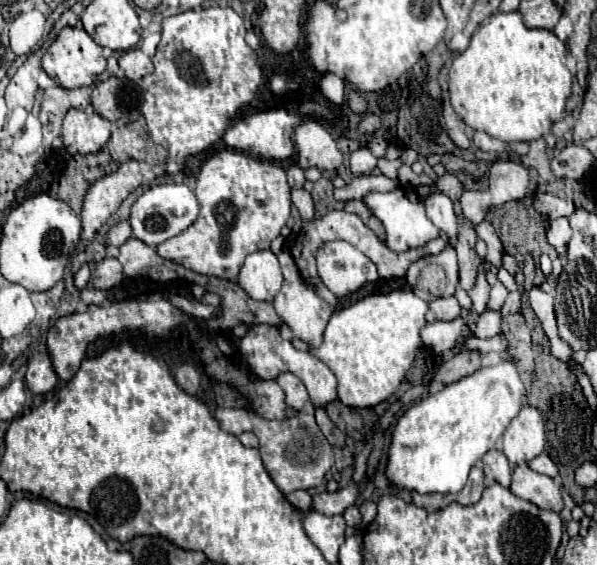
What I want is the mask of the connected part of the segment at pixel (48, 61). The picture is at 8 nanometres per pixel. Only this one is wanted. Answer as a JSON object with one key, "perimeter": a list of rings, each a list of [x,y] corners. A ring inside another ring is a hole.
{"perimeter":[[[64,27],[58,33],[56,41],[44,53],[42,67],[64,89],[78,89],[84,85],[92,85],[98,79],[98,75],[106,69],[106,59],[102,55],[102,47],[94,43],[94,39],[84,29]]]}

